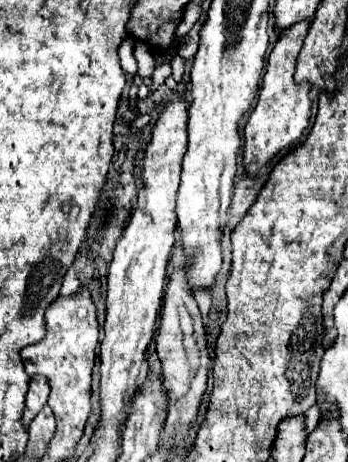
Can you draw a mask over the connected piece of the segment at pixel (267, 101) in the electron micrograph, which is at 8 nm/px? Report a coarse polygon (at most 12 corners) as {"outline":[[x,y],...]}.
{"outline":[[308,23],[282,31],[244,127],[256,177],[310,121],[310,87],[294,83]]}

